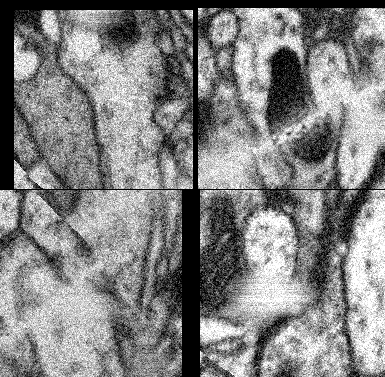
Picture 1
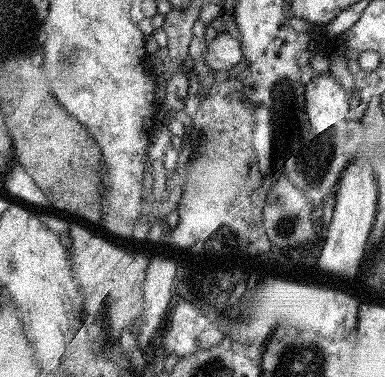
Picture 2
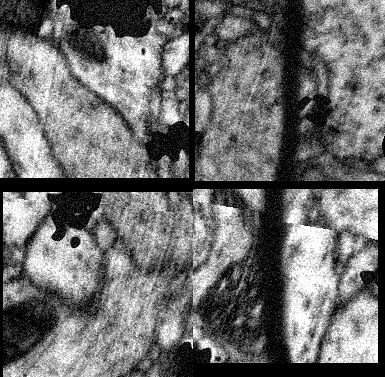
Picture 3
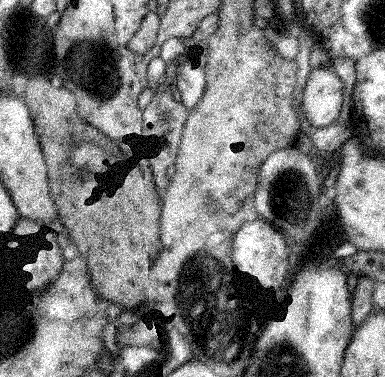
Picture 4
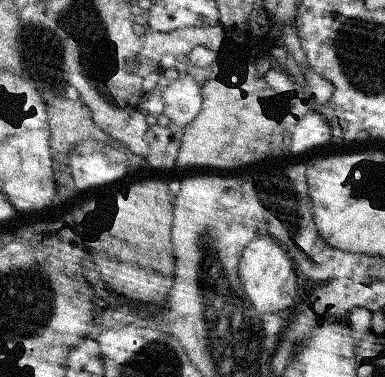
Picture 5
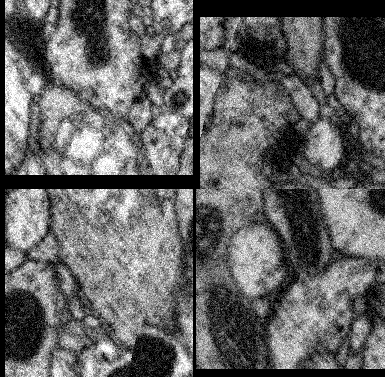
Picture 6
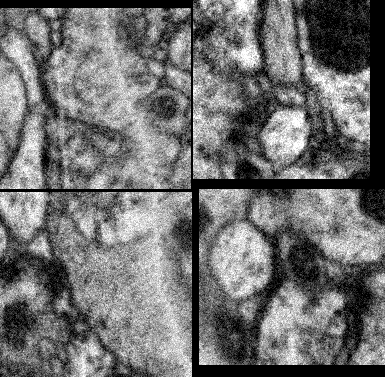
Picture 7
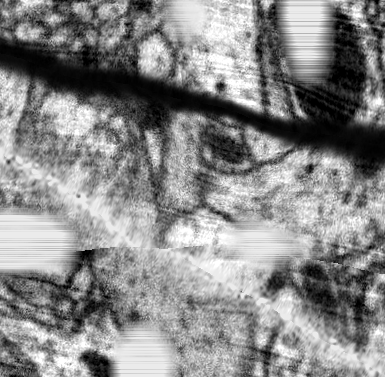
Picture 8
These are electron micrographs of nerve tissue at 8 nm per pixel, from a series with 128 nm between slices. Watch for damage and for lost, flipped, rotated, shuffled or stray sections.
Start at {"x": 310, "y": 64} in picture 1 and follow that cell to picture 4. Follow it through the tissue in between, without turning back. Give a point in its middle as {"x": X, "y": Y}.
{"x": 321, "y": 94}

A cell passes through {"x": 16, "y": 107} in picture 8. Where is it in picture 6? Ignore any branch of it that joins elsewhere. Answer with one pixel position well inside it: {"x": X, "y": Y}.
{"x": 27, "y": 216}

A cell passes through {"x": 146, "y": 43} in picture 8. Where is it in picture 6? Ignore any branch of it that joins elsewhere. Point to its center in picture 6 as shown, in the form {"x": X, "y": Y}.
{"x": 185, "y": 95}

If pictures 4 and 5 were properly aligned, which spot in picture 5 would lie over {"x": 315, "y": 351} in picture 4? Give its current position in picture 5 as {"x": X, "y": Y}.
{"x": 328, "y": 369}

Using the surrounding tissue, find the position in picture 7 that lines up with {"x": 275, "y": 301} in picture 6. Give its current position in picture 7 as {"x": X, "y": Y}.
{"x": 271, "y": 300}

